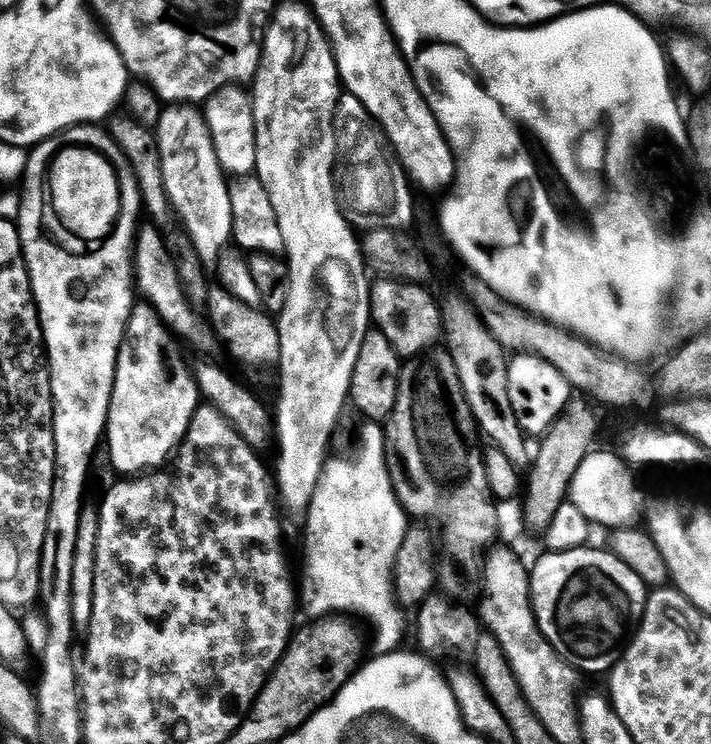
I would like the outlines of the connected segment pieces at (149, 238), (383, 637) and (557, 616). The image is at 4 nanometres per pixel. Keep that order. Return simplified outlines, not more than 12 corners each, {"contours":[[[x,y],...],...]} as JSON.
{"contours":[[[141,227],[134,284],[177,337],[217,347],[184,294],[166,236]],[[384,432],[329,459],[306,505],[302,612],[404,640],[393,572],[410,517]],[[545,551],[537,626],[581,674],[611,673],[648,585],[613,552]]]}

